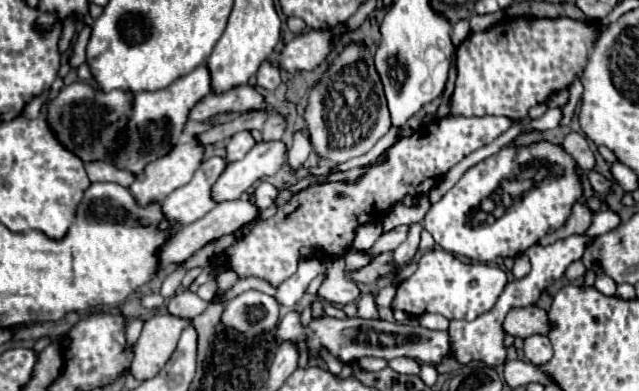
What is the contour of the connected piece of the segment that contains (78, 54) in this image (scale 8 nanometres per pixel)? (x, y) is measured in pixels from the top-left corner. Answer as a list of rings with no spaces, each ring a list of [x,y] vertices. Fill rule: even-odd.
[[[85,25],[79,32],[75,44],[73,44],[73,56],[71,56],[71,66],[77,68],[81,62],[86,61],[86,46],[91,35],[92,28]]]

